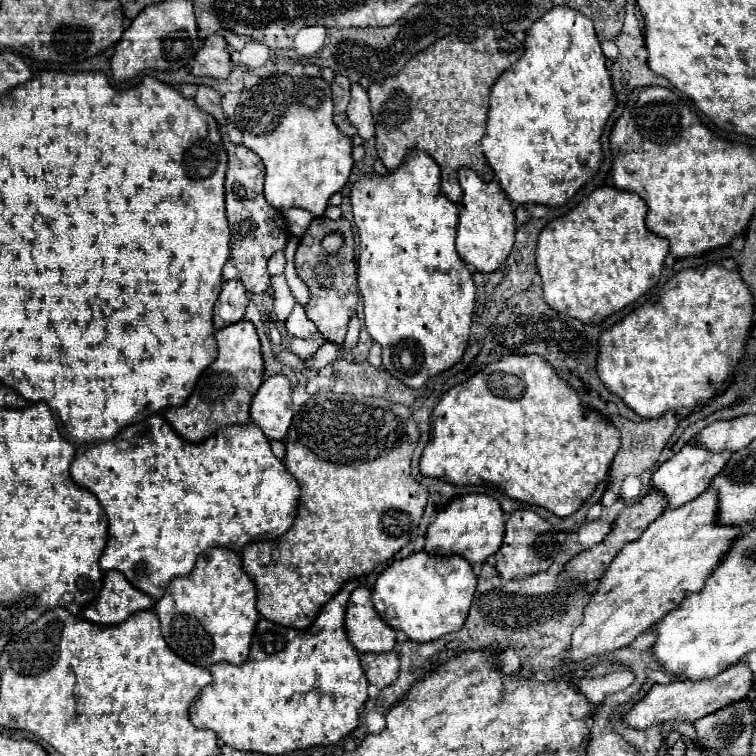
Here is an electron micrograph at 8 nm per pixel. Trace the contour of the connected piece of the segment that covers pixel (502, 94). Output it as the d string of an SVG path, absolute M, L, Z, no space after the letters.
M568 6L548 10L530 26L526 32L524 56L512 64L490 90L488 126L480 142L496 180L510 200L518 204L536 202L546 206L562 206L594 176L602 162L600 134L616 106L610 74L604 62L606 58L592 20Z

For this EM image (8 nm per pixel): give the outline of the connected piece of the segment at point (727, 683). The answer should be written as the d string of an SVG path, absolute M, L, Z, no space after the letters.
M746 662L734 664L732 668L726 668L716 676L714 680L700 680L700 682L668 682L668 684L654 684L646 696L636 702L624 716L622 722L626 722L630 728L644 730L652 724L664 724L664 722L696 722L698 718L716 712L718 708L724 708L730 702L738 702L742 698L752 696L752 670L746 666Z

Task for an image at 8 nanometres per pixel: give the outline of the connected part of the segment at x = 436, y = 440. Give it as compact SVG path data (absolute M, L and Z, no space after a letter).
M512 354L512 356L502 356L500 360L494 360L492 364L488 364L488 368L482 368L480 372L476 372L474 376L470 376L466 382L450 388L440 398L440 402L432 410L432 438L428 440L428 444L426 444L426 448L424 448L422 456L420 456L420 474L422 476L440 478L440 480L450 482L454 486L468 486L468 484L480 484L480 482L484 482L496 487L496 484L498 484L498 486L502 486L502 491L508 498L542 506L546 510L550 510L552 514L556 514L560 518L566 518L566 516L574 514L584 504L584 500L594 492L596 484L606 478L610 462L612 462L614 454L618 452L618 448L620 448L618 430L602 414L598 414L594 408L584 406L580 402L576 390L570 388L554 372L554 368L546 364L544 358L540 358L540 356L516 356L516 354Z

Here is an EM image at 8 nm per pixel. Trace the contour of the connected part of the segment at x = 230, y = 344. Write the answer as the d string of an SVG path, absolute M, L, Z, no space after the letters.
M240 320L232 326L216 330L214 336L218 342L216 360L202 372L186 404L182 408L166 408L162 414L166 422L174 428L174 432L188 442L202 442L208 436L212 436L218 428L228 424L250 422L248 406L254 392L262 384L264 362L262 362L260 342L254 324L248 320Z

